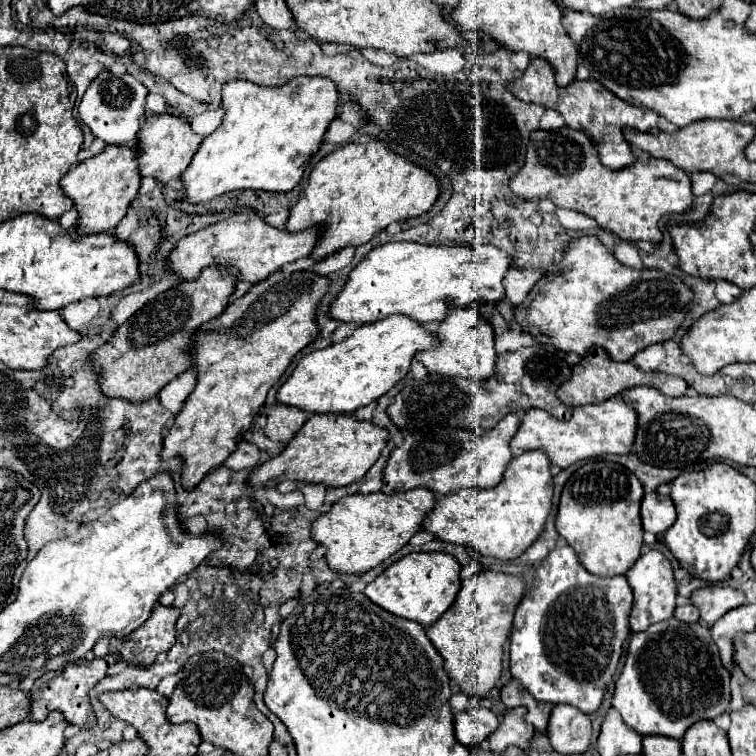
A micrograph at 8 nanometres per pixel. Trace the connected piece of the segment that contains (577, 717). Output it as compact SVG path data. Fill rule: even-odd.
M554 705L550 711L546 737L558 753L584 753L590 745L590 717L570 705Z

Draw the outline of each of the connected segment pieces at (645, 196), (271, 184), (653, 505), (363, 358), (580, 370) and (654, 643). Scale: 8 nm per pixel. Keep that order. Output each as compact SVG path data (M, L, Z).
M570 127L554 131L538 129L530 135L526 161L510 179L510 189L522 199L550 199L556 207L584 213L592 217L598 227L634 243L660 243L660 217L668 213L684 213L694 201L688 173L674 167L670 161L650 159L644 163L638 159L624 169L612 171L602 167L588 135Z
M322 77L292 79L292 85L286 87L260 87L256 83L240 79L228 81L222 89L222 125L202 141L198 153L192 159L192 165L188 165L188 169L180 177L188 201L204 203L238 189L262 189L272 193L292 191L304 175L306 161L320 149L328 125L336 119L336 105L338 91L334 83L330 83L330 79Z
M646 493L642 499L642 527L644 531L650 531L654 535L662 535L668 527L674 525L676 519L676 507L670 497L660 493Z
M394 315L394 319L382 319L382 323L362 325L342 343L330 345L320 351L312 351L310 355L302 357L300 363L296 365L296 369L292 371L292 375L286 379L286 383L278 389L276 403L296 407L308 415L316 415L316 413L352 415L356 409L380 399L400 379L404 379L416 351L424 351L434 345L436 345L436 339L430 331L426 331L420 323L410 323L410 319L398 319L398 315Z
M592 349L590 355L582 357L580 363L576 363L572 367L568 381L564 381L558 387L556 395L566 407L578 407L578 405L586 405L586 403L602 403L610 397L616 397L620 391L630 389L630 387L638 387L638 385L654 387L666 397L682 397L688 389L688 385L682 377L674 377L674 375L666 375L666 373L658 373L658 371L640 371L632 363L614 363L612 359L606 357L606 351Z
M672 617L632 635L624 669L616 681L612 707L636 733L682 739L690 725L722 715L728 705L730 671L722 665L708 627L682 623Z

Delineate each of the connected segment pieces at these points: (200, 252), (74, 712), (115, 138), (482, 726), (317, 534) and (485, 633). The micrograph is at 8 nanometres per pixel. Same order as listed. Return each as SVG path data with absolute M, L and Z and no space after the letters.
M232 215L198 233L180 239L170 257L166 259L166 269L174 273L180 281L198 279L202 267L206 265L232 265L238 269L238 279L248 283L260 283L270 273L278 271L282 265L292 263L300 257L308 257L318 239L318 229L306 229L302 233L288 233L284 229L274 229L262 221L258 215Z
M106 655L102 659L84 659L66 665L66 669L50 671L44 677L36 679L32 691L30 691L30 719L32 721L44 721L50 711L62 711L66 721L70 725L78 725L82 729L92 729L96 723L96 715L88 701L88 691L106 677L106 669L118 661L118 655Z
M108 71L100 73L90 87L86 89L82 103L78 107L78 117L84 125L90 127L92 135L96 139L102 139L104 145L128 145L136 141L136 133L140 129L140 121L144 117L144 105L146 105L148 89L136 81L132 75L112 75Z
M484 707L468 709L454 717L456 739L462 745L470 745L470 747L478 747L484 739L488 739L488 735L496 727L498 727L498 717Z
M410 489L398 495L384 495L384 493L370 493L370 495L346 495L338 503L334 503L326 513L322 513L312 523L312 539L318 545L326 547L326 563L336 573L348 573L348 575L362 575L382 561L386 561L392 553L396 553L400 547L408 543L408 539L420 531L422 519L430 513L434 507L434 493L426 489Z
M482 571L462 581L454 605L426 629L432 645L444 657L444 667L466 695L484 697L502 673L504 643L512 629L514 611L524 595L524 579L500 571Z

